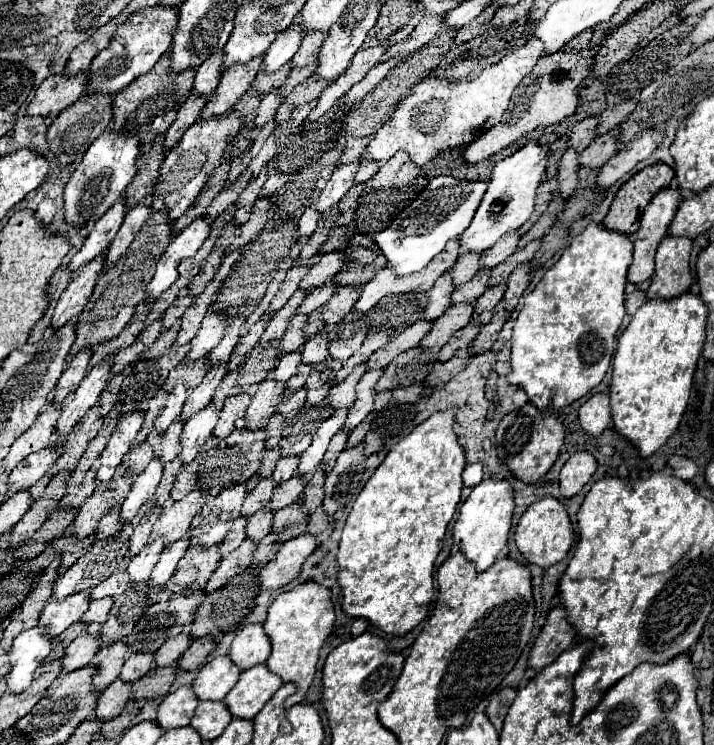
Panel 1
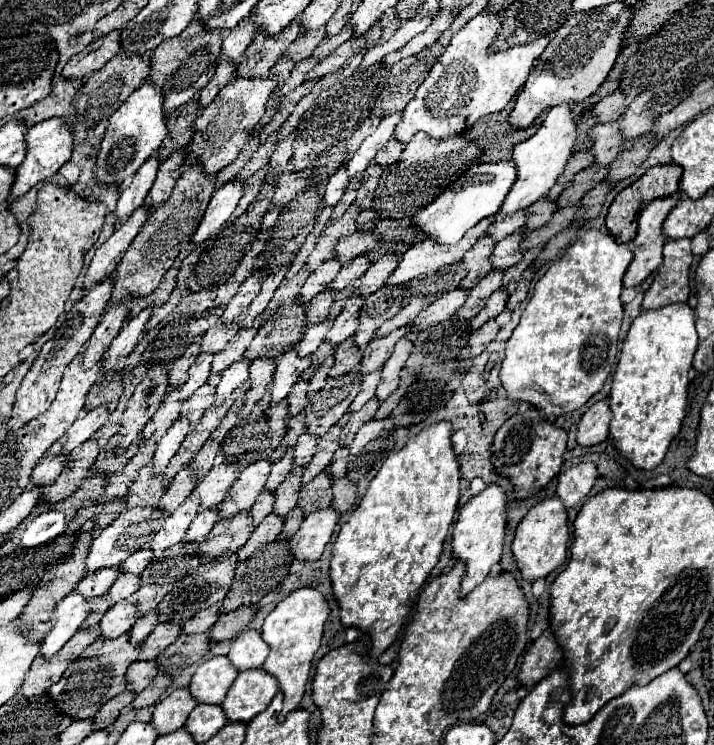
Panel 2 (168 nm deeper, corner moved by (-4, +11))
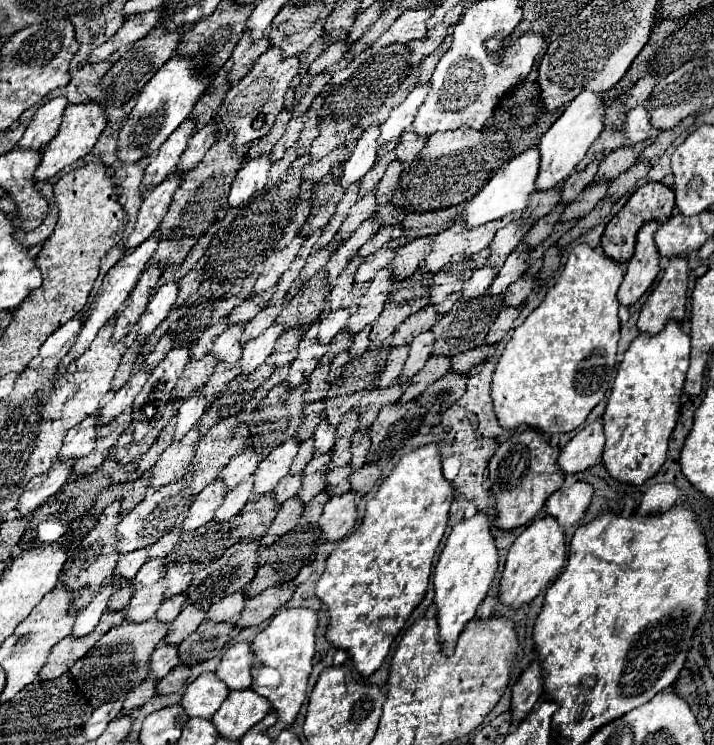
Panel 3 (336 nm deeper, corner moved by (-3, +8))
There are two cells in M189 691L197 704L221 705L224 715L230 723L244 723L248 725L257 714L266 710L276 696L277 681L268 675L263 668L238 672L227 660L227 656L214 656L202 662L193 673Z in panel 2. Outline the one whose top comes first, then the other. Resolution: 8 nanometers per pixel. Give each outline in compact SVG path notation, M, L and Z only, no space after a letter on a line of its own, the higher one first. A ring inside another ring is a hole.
M222 655L202 662L193 674L189 691L197 704L221 705L239 672Z
M263 668L239 672L221 707L230 723L248 725L257 714L268 708L278 691L277 681Z

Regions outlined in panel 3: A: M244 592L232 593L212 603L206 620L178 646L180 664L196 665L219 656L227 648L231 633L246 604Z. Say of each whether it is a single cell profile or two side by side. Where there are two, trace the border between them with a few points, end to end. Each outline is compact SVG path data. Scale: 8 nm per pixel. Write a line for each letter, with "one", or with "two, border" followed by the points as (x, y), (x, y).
A: two, border (206, 620), (209, 619), (217, 622), (227, 620), (233, 624)

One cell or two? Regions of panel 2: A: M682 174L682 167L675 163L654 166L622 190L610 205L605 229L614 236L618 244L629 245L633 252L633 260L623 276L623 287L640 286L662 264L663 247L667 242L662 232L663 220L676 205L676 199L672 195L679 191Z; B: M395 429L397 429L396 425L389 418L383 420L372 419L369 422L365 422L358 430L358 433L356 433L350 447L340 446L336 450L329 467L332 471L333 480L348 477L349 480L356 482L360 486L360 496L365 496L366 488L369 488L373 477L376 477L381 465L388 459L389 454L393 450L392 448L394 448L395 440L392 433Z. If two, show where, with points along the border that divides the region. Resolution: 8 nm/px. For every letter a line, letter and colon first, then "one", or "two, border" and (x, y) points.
A: two, border (671, 196), (657, 197), (639, 214), (636, 221), (636, 232), (629, 244)
B: two, border (349, 447), (347, 462), (346, 476)

